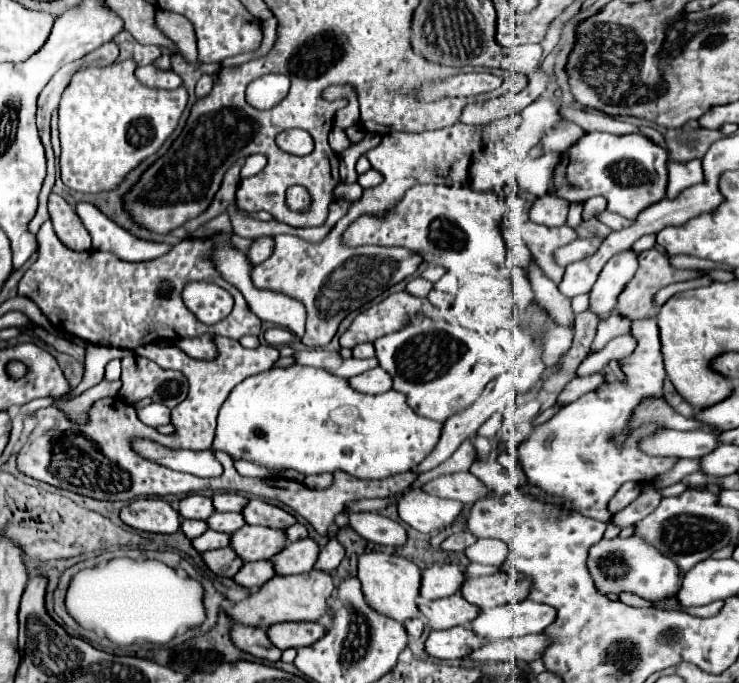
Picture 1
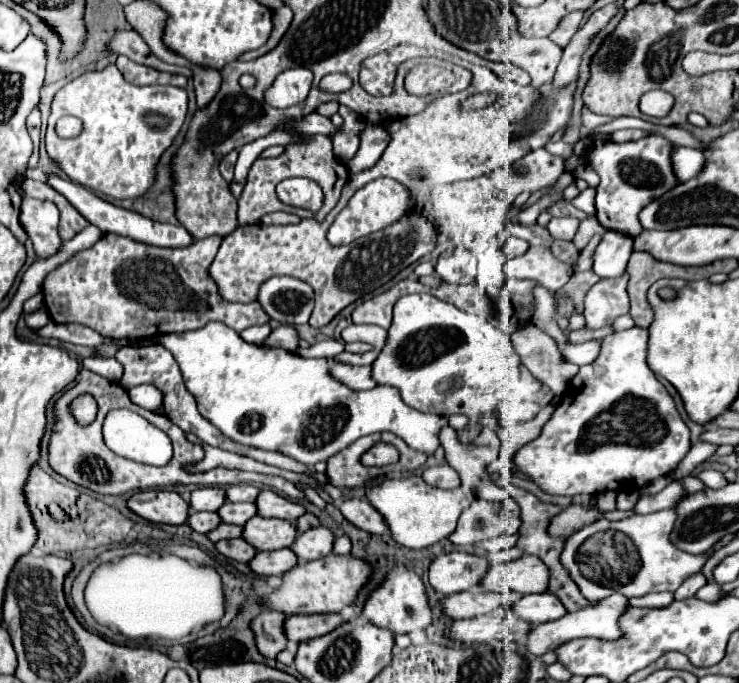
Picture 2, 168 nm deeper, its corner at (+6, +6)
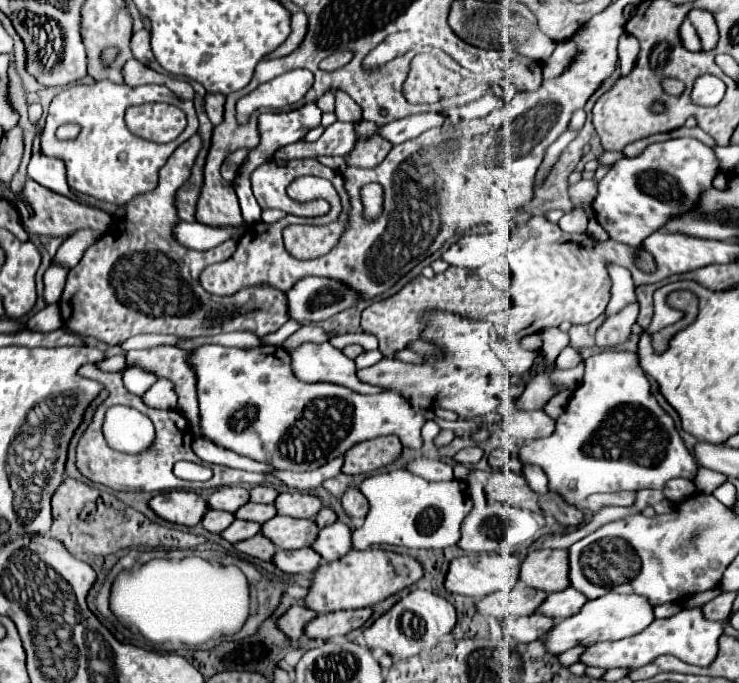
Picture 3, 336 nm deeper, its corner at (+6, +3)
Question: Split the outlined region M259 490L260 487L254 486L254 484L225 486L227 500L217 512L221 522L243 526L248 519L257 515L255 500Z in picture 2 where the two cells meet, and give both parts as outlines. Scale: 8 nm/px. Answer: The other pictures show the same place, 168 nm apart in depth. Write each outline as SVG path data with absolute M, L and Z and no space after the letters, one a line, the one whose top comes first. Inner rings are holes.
M238 484L225 486L225 498L228 502L255 502L258 496L260 487L254 484Z
M226 500L224 505L218 509L217 514L221 522L243 526L248 522L248 519L257 515L257 510L255 502L232 503Z

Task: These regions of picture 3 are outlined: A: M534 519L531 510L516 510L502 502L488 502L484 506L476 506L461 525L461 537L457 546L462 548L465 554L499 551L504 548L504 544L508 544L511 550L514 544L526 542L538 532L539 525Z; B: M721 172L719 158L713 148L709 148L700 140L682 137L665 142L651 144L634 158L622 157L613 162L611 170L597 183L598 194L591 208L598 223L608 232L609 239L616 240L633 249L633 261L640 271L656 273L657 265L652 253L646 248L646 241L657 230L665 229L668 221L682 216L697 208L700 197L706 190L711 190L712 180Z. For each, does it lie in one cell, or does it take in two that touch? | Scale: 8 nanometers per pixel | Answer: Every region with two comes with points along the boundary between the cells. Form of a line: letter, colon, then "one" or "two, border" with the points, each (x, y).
A: one
B: one

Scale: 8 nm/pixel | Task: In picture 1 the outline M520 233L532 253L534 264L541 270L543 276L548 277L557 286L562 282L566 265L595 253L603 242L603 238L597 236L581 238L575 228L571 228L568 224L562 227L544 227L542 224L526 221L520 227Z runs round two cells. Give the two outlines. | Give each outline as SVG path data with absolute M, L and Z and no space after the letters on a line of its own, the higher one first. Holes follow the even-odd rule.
M526 221L520 227L520 233L532 253L534 264L541 270L541 274L558 286L562 282L565 268L558 265L555 260L555 251L579 237L575 228L571 228L568 224L562 227L544 227L542 224Z
M579 236L575 241L568 243L568 245L558 248L555 251L555 260L562 268L566 268L566 265L595 253L602 242L603 238L597 236L588 238Z

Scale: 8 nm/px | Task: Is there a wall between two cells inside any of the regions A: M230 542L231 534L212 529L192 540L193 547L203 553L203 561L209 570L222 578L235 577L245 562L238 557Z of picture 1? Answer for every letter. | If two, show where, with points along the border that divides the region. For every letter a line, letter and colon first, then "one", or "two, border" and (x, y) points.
A: two, border (229, 546), (210, 549), (203, 554)

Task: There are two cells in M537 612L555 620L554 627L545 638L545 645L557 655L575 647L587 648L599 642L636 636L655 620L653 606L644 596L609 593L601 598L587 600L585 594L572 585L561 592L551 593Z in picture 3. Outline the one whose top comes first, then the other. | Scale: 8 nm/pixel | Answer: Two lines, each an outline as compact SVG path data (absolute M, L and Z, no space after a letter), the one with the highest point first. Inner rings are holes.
M568 586L566 590L551 593L543 605L539 606L537 612L541 612L544 616L560 621L563 618L577 614L582 606L588 602L585 594L581 594L574 586Z
M609 593L604 597L588 600L577 614L555 621L554 627L545 638L545 645L553 654L562 655L571 648L587 648L599 642L636 636L654 620L653 606L646 597L639 594Z

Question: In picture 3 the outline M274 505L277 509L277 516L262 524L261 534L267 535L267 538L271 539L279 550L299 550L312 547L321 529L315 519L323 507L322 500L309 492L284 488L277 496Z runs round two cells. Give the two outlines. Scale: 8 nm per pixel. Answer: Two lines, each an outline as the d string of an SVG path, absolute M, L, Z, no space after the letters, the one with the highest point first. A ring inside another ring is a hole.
M284 488L277 496L274 505L277 515L301 519L316 519L321 512L322 500L309 492L300 492Z
M277 515L262 524L261 534L267 535L279 550L299 550L312 547L320 529L315 519Z

